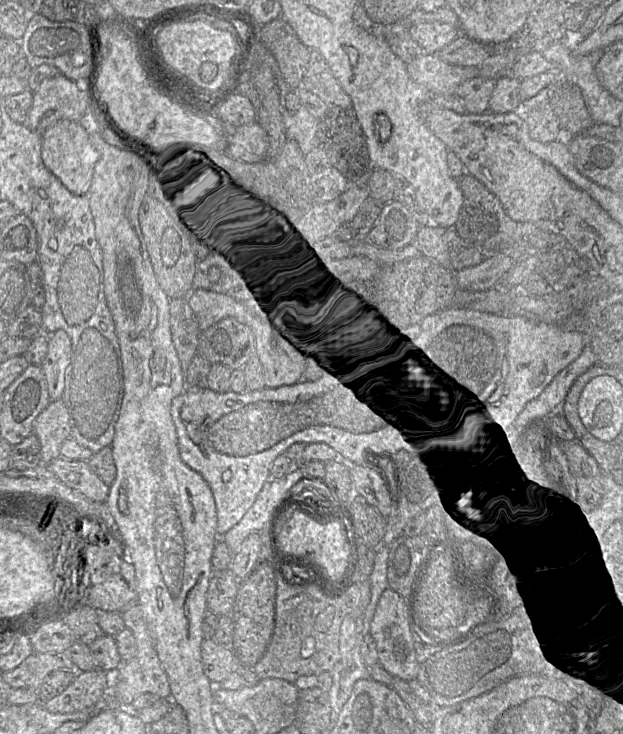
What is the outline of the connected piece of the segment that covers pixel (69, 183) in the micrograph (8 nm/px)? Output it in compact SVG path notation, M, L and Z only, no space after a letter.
M60 120L42 134L41 158L45 167L73 194L85 195L90 189L99 153L91 144L84 122Z

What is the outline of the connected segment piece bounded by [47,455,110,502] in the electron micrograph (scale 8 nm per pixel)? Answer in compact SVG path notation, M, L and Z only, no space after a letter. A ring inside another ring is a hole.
M59 455L47 465L94 501L106 502L110 486L91 469L88 461Z

